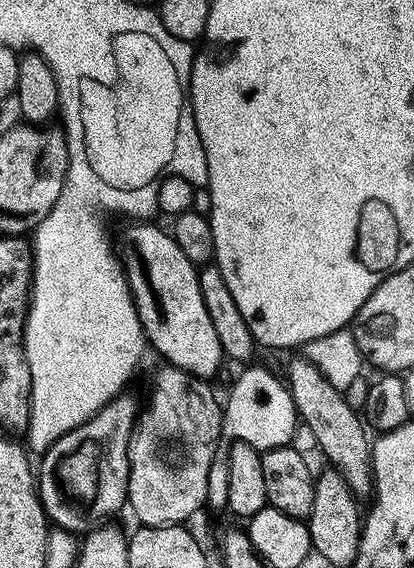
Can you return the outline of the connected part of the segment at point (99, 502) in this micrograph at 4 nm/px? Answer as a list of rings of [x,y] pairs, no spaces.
[[[121,393],[90,421],[58,437],[38,463],[38,494],[44,514],[59,530],[87,533],[99,527],[115,511],[125,510],[128,501],[130,461],[128,446],[138,422],[136,399]]]

